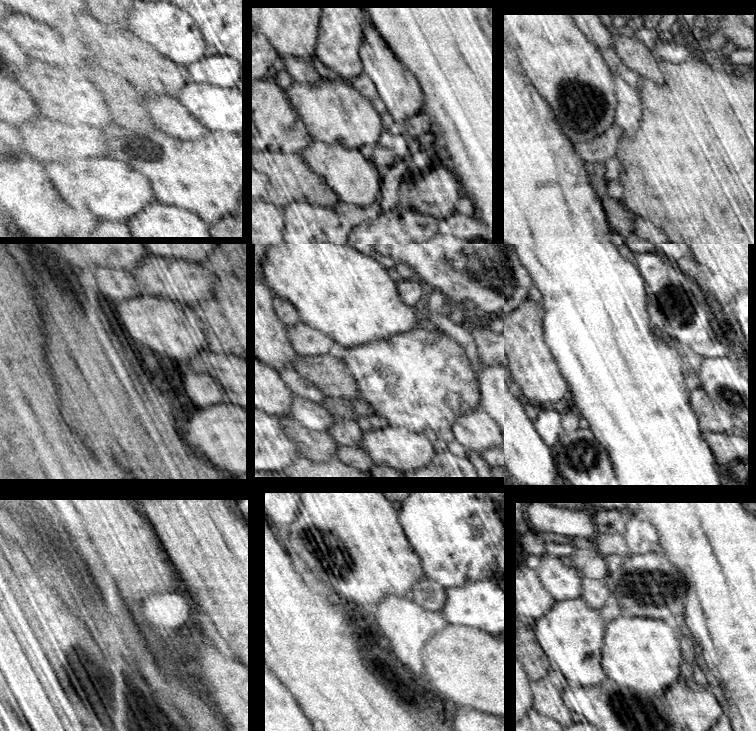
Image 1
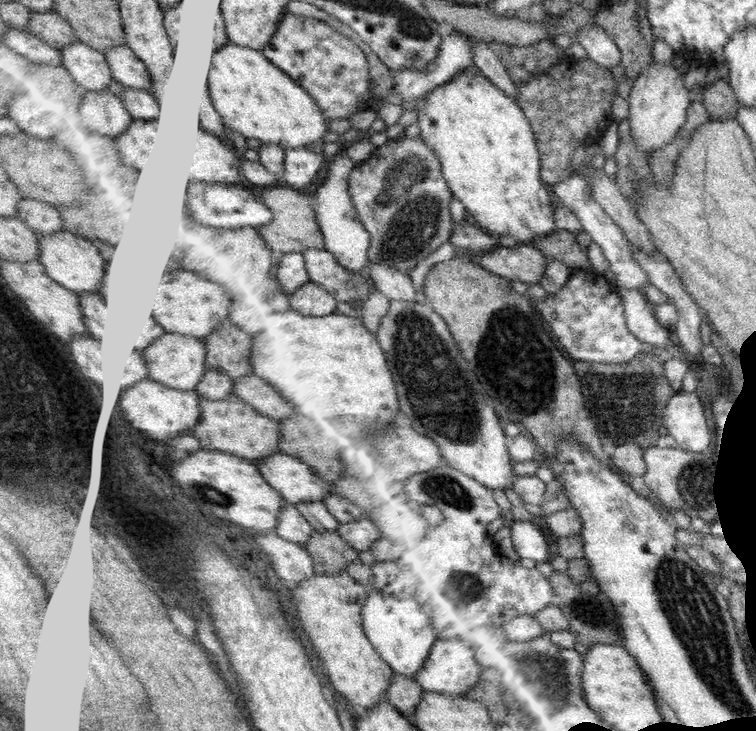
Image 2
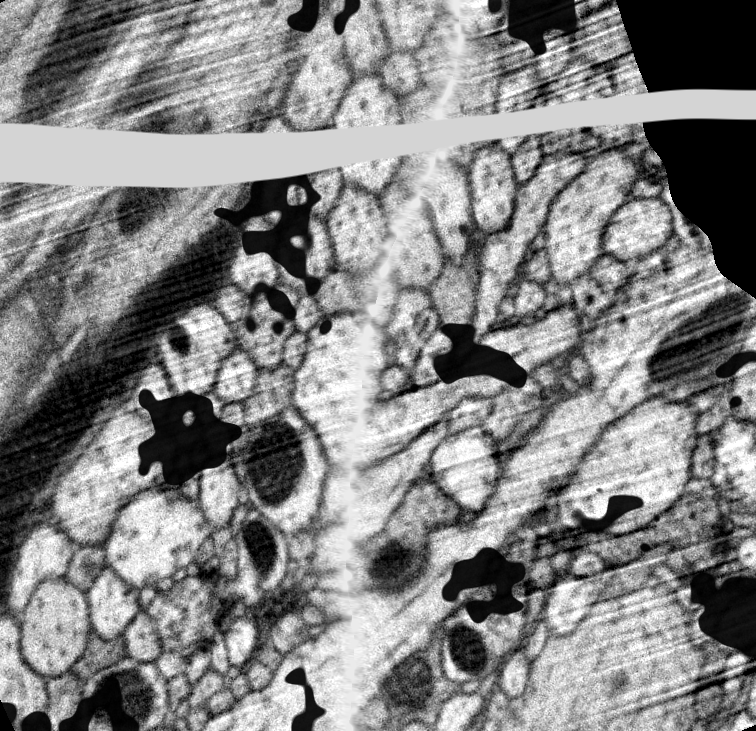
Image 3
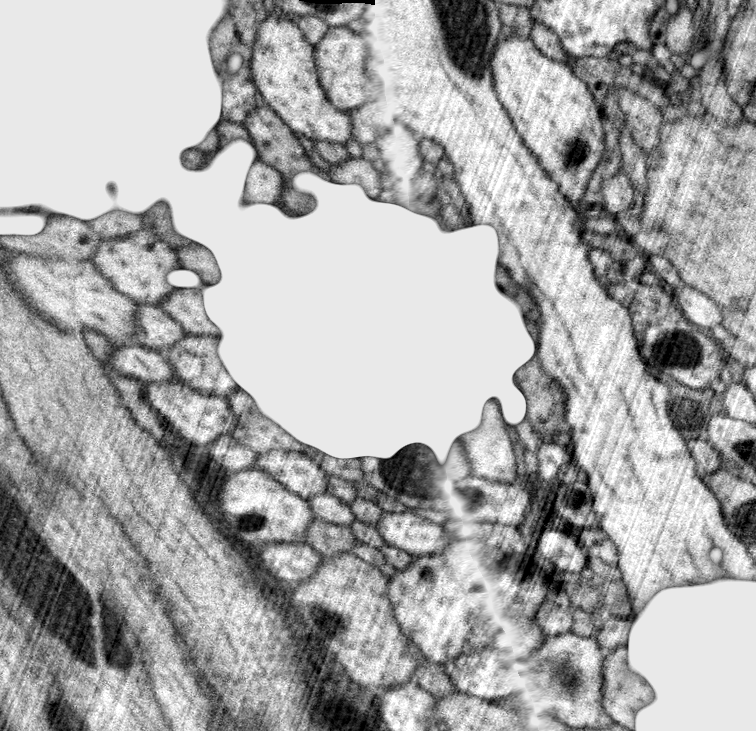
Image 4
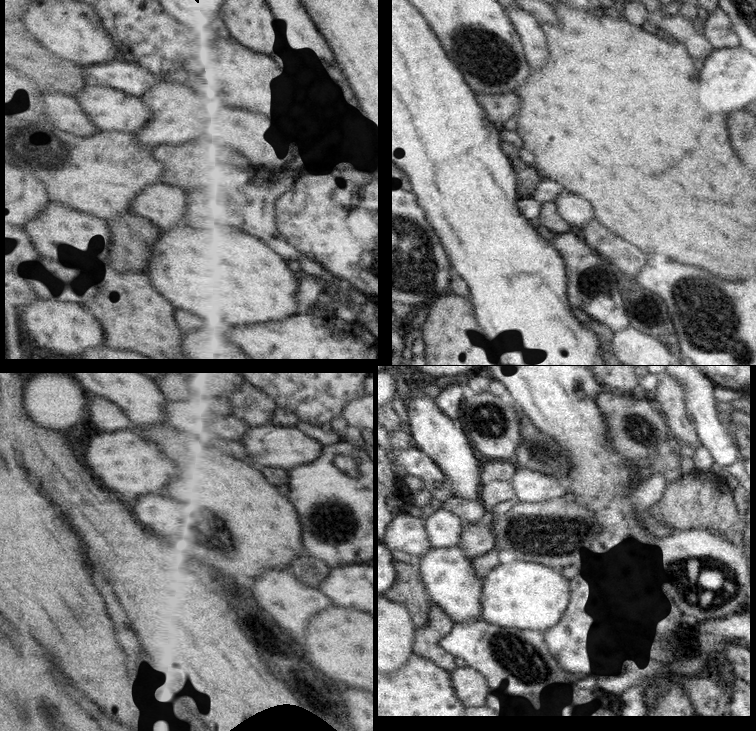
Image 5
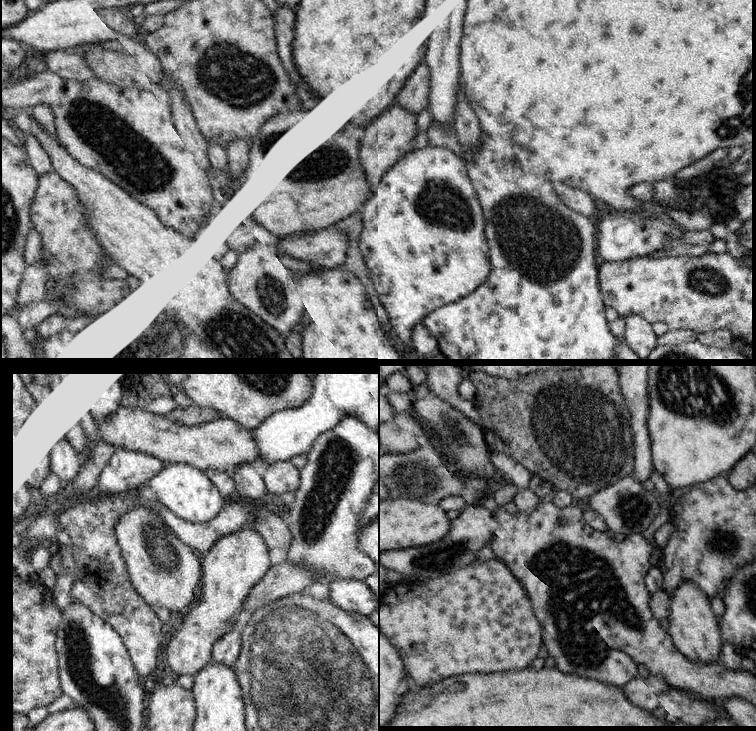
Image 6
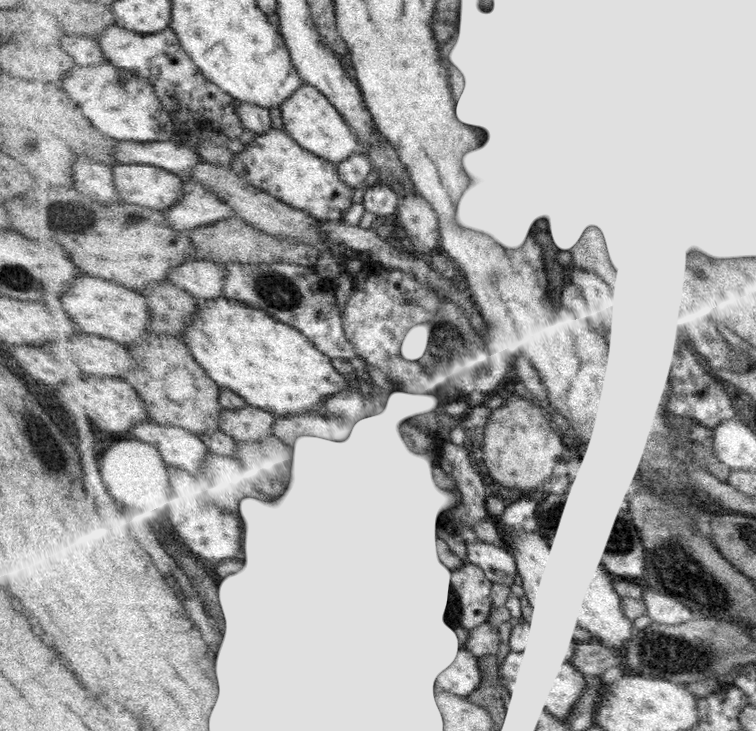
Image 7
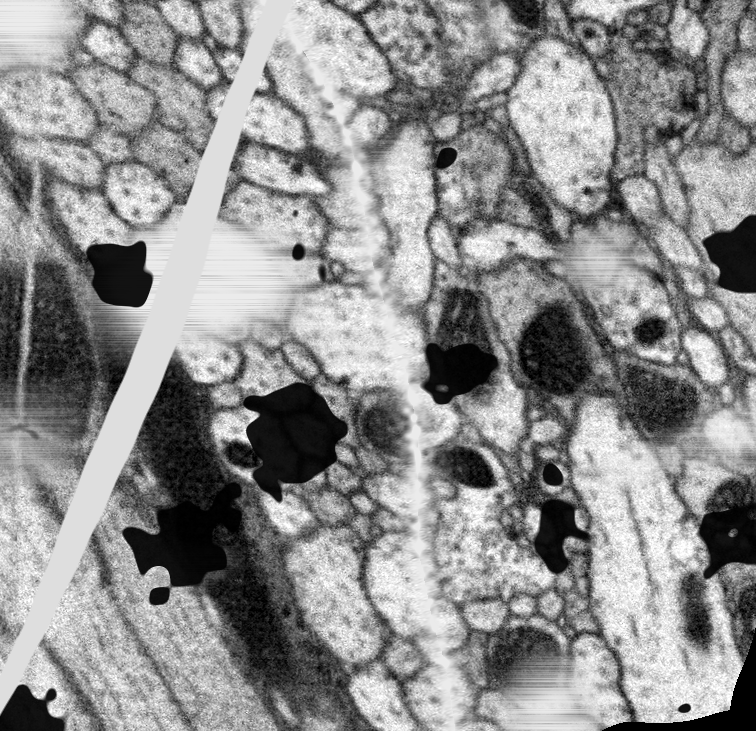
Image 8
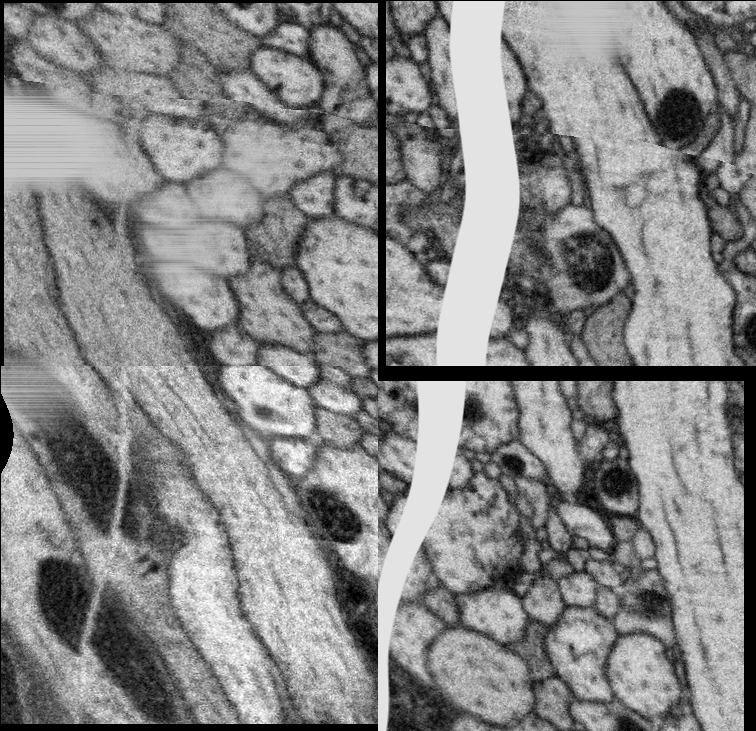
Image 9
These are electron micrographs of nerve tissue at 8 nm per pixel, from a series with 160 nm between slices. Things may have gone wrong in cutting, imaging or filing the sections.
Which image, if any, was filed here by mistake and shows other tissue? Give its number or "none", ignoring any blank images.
6

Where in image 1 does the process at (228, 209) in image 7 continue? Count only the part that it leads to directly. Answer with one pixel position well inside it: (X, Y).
(279, 127)

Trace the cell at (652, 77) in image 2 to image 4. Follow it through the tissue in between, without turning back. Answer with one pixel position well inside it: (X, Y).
(755, 32)

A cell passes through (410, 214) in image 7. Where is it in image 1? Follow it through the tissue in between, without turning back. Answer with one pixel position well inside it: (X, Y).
(436, 195)

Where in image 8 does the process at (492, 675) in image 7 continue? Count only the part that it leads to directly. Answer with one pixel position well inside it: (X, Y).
(474, 656)

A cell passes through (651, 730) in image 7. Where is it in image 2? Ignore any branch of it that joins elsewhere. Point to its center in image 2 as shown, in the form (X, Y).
(617, 688)

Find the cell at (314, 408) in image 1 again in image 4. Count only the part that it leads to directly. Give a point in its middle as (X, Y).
(327, 507)

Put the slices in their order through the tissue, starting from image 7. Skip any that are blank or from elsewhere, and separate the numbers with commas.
7, 5, 1, 9, 4, 3, 8, 2

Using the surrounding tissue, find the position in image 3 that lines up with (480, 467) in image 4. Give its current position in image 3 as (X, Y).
(289, 522)

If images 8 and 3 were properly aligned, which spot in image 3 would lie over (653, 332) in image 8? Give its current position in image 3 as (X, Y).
(469, 652)

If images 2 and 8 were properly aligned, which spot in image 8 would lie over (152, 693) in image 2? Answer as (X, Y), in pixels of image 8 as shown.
(149, 638)

